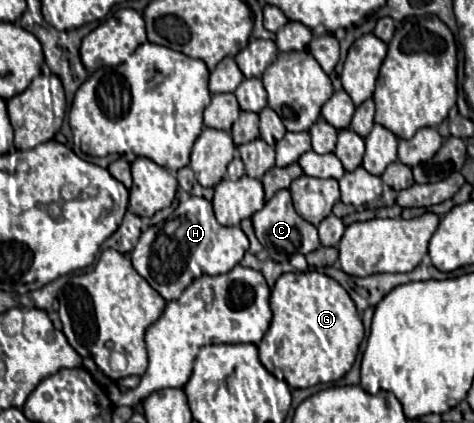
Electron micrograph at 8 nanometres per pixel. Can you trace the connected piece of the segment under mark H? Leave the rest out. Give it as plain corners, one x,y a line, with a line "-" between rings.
189,196
187,200
181,200
171,220
165,220
163,224
153,224
141,234
139,244
131,252
131,260
133,260
133,268
165,300
177,300
181,292
195,278
193,270
189,268
191,260
195,260
199,264
199,270
203,270
205,274
211,276
225,274
241,262
247,248
249,248
249,240
239,226
221,226
215,220
215,212
209,200
205,200
203,196
201,198

